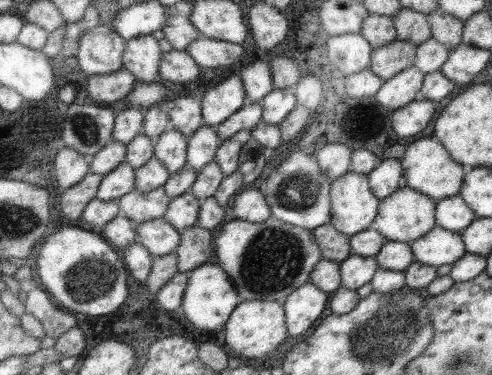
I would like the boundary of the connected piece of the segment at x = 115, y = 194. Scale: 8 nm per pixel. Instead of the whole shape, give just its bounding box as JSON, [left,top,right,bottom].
[96,161,136,200]

